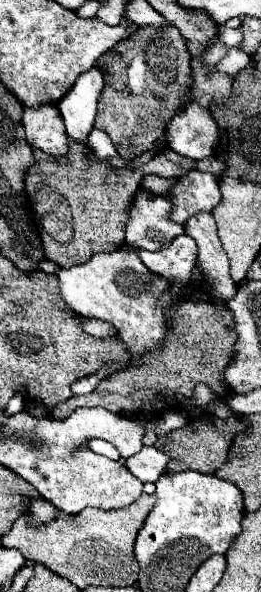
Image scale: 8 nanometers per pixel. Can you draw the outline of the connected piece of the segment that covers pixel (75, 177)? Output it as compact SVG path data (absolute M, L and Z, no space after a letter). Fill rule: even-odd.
M68 137L68 155L52 159L52 155L44 155L44 151L34 151L34 159L38 171L44 173L44 183L48 183L52 191L60 191L60 195L28 195L44 231L58 243L58 247L46 247L44 255L66 269L86 263L94 253L120 249L134 193L146 173L178 177L196 165L192 159L164 149L144 163L144 167L114 167L110 161L98 159L86 143L78 143L72 137Z

